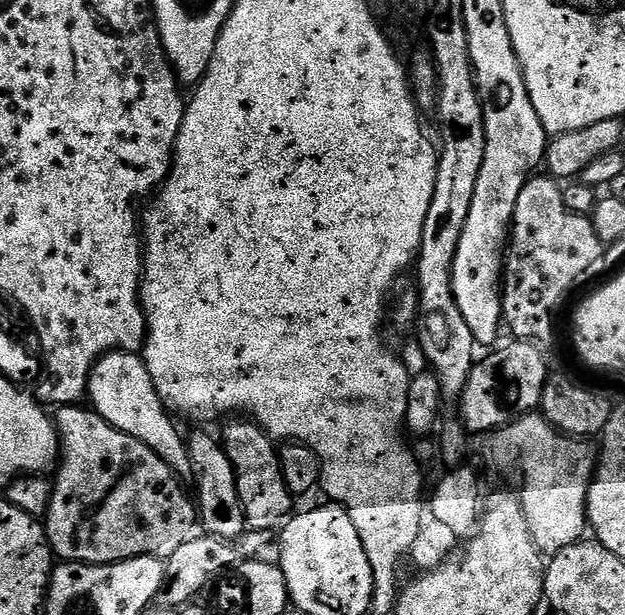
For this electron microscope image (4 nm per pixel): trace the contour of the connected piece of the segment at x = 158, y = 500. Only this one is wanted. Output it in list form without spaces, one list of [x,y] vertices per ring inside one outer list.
[[[82,405],[57,408],[56,426],[60,462],[44,526],[50,550],[59,560],[97,565],[155,555],[166,561],[192,538],[195,500],[186,496],[179,476],[148,445],[120,433]]]

